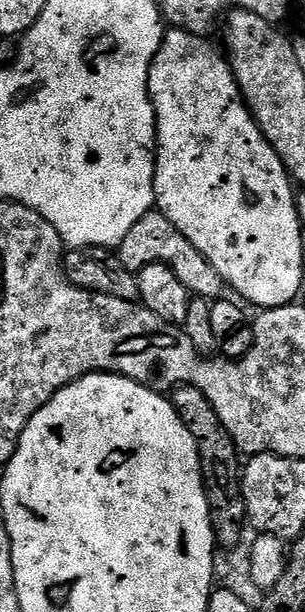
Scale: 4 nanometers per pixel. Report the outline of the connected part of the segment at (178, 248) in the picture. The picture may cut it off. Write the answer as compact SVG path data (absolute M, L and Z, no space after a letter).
M153 208L141 216L133 228L129 228L129 236L121 240L117 253L121 264L136 272L144 270L149 264L164 262L173 268L173 272L177 272L177 280L181 280L181 284L185 284L188 292L196 298L219 300L224 297L225 283L221 272L217 272L217 268L213 268L213 264L209 264L209 260L205 260L205 256L201 256L201 252L197 252L197 248L193 248L193 244L189 244L189 240L185 240L179 229L169 224L167 217L159 213L158 209Z

